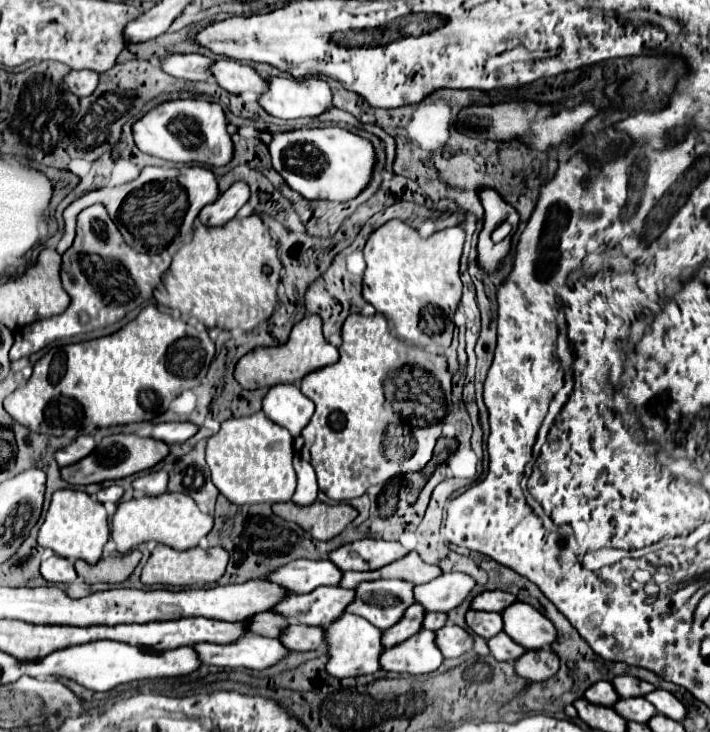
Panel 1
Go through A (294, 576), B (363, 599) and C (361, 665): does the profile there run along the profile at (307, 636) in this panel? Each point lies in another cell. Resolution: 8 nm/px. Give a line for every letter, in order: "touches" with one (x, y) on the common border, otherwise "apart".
A: apart
B: apart
C: touches (325, 637)

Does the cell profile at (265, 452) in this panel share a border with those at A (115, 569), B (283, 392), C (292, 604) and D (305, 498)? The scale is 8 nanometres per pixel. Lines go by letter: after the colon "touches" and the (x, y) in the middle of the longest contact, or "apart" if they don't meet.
A: apart
B: touches (277, 424)
C: apart
D: touches (295, 475)

